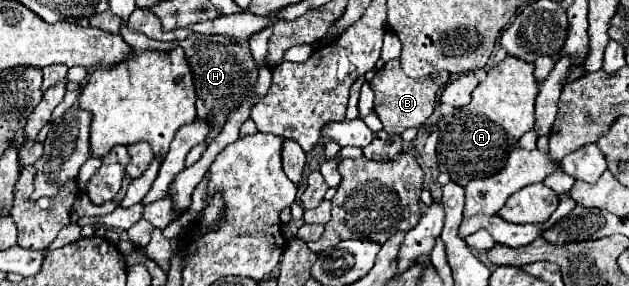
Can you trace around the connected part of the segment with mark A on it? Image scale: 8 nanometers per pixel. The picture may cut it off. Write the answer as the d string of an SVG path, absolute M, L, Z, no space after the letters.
M505 57L475 87L473 101L469 105L453 109L449 115L441 117L437 159L439 159L439 169L449 173L451 181L465 187L467 181L471 179L489 177L501 171L505 165L503 153L507 137L509 145L517 145L519 137L531 131L535 121L533 105L539 93L533 69L535 65L529 65L527 61L517 61L517 57Z

